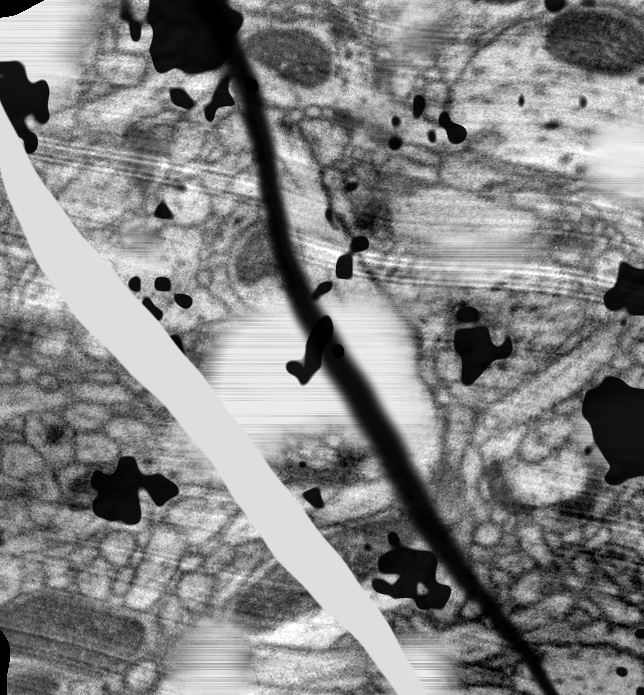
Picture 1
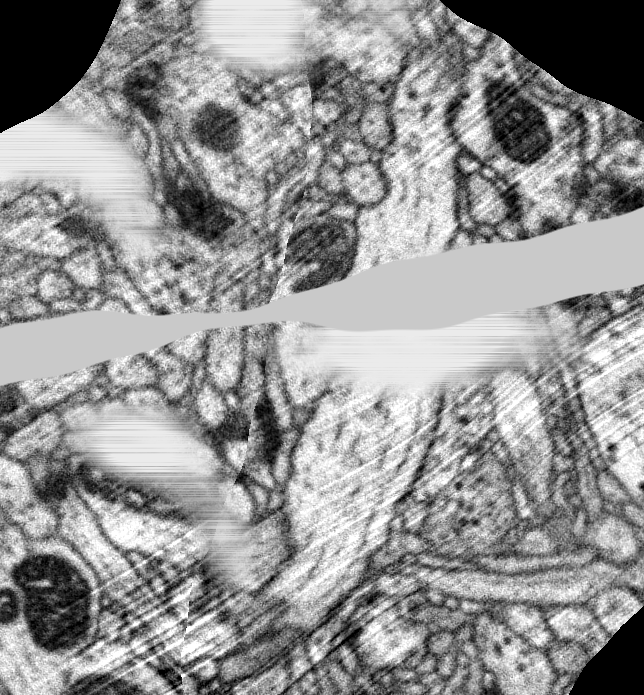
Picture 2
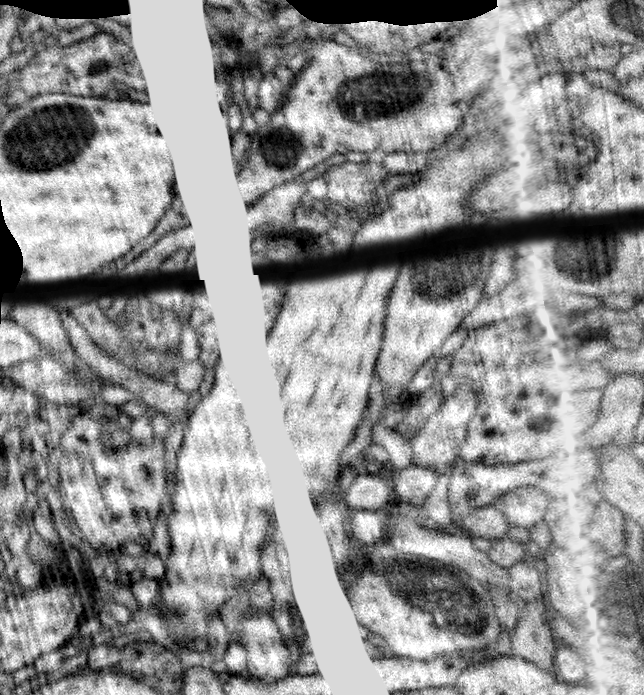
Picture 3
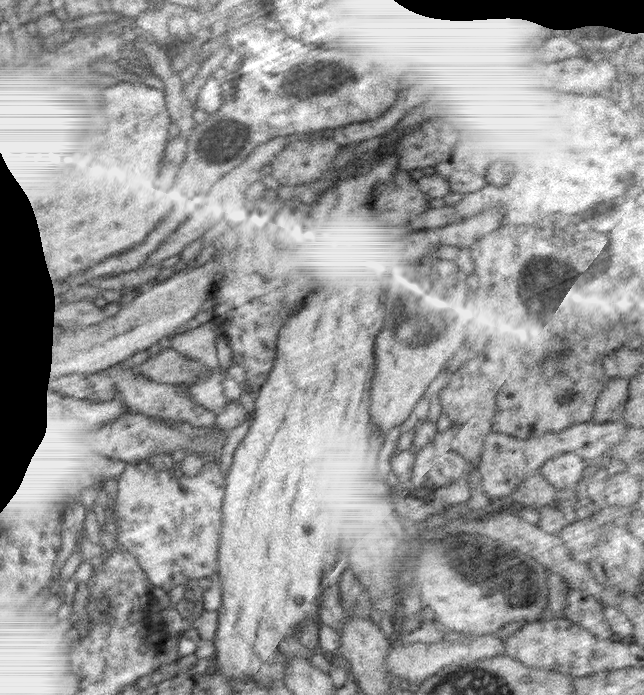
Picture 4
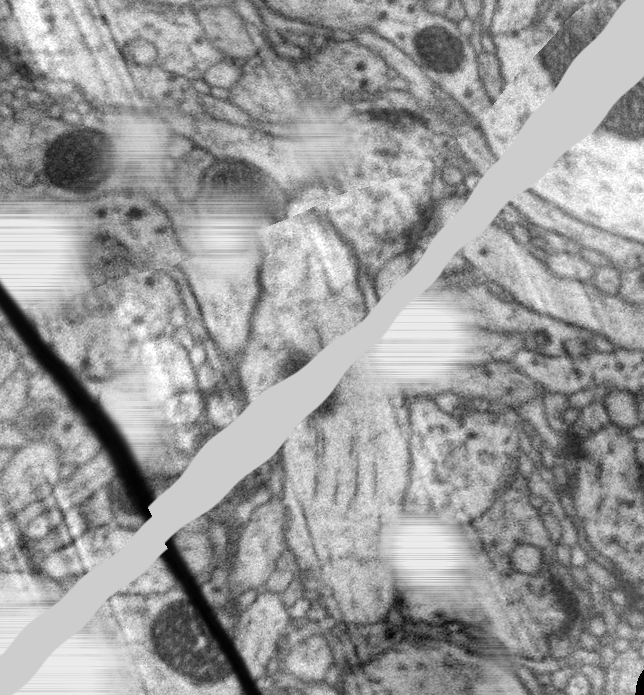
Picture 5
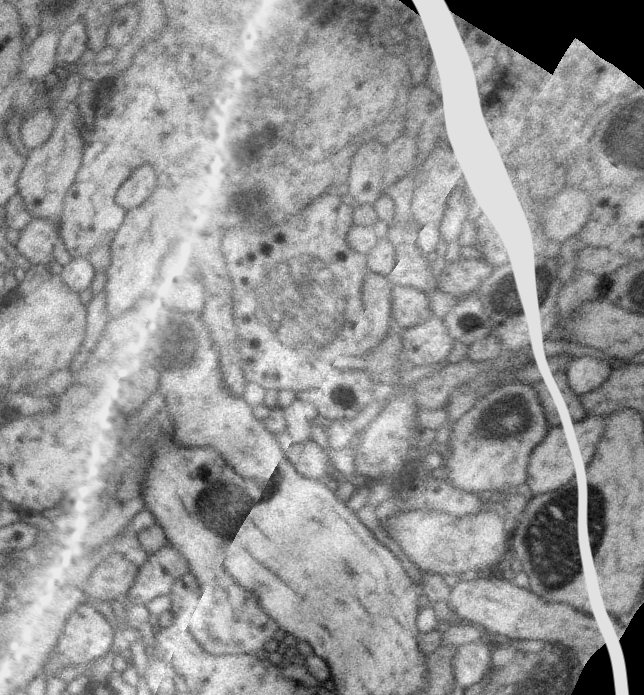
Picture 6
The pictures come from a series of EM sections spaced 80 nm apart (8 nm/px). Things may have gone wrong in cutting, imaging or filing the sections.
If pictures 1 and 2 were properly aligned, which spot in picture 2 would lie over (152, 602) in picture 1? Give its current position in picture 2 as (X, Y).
(46, 400)

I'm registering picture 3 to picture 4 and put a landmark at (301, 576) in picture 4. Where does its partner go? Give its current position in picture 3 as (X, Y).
(248, 557)

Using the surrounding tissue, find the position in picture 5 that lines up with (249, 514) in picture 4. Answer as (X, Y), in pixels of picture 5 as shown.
(378, 449)

